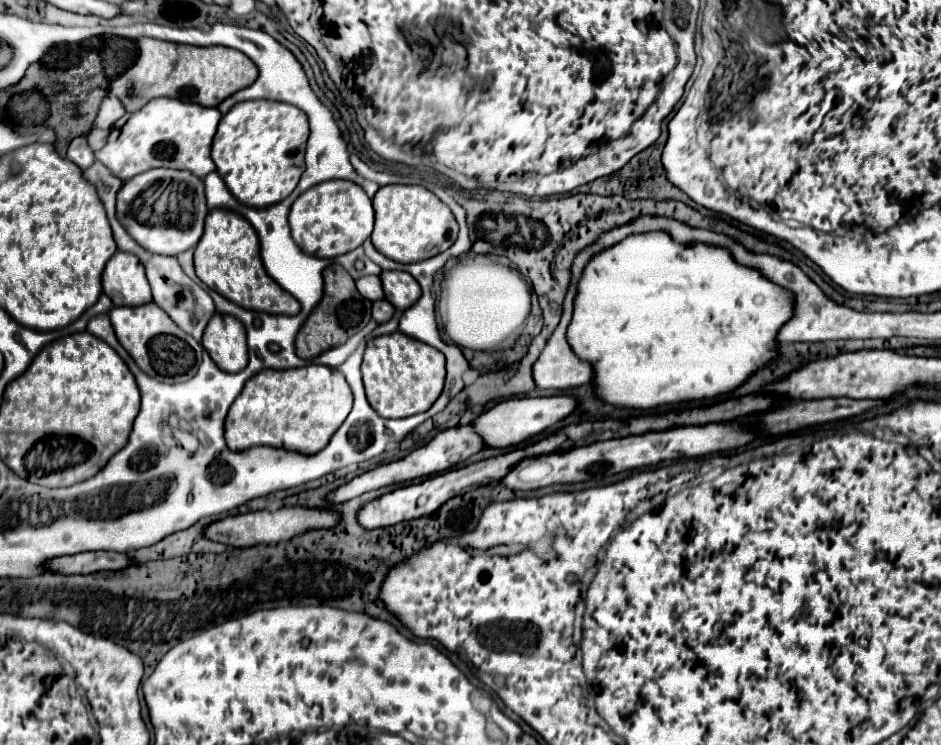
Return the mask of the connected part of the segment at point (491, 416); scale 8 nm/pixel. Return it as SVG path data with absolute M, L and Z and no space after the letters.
M554 395L554 397L522 397L522 399L506 399L494 405L490 411L480 415L474 425L480 431L480 437L488 447L510 447L532 435L552 427L554 423L568 417L578 407L578 399L574 395Z

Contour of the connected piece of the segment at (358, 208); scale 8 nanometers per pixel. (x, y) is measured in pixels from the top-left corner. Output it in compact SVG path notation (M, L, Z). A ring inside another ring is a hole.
M324 181L302 193L290 209L290 229L296 245L316 257L338 257L360 247L372 233L372 199L352 181Z

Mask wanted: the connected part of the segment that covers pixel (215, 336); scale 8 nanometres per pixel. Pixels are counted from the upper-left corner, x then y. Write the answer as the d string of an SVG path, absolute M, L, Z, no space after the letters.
M216 313L202 339L212 361L226 373L238 373L248 365L248 345L244 325L232 315Z

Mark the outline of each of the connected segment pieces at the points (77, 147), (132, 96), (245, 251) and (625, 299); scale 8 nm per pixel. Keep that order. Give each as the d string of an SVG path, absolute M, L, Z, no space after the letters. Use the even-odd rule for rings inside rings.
M84 135L72 139L72 143L70 143L70 147L68 147L68 159L70 159L72 163L76 163L80 169L88 169L88 167L96 161L96 159L94 159L94 153L92 153L92 149L88 147Z
M138 39L140 57L120 77L112 79L110 93L120 99L128 113L142 109L150 99L172 97L204 107L218 107L226 97L252 85L258 77L258 67L244 53L226 47L190 47L160 39Z
M224 209L208 213L204 235L194 253L194 265L202 283L244 309L270 315L296 315L300 311L300 303L266 273L260 259L258 235L252 225L236 213Z
M656 231L652 235L630 235L630 239L624 239L624 243L618 243L616 247L602 251L600 255L596 255L596 259L592 259L592 263L588 263L580 279L580 295L576 295L576 311L568 327L568 341L572 343L576 355L580 355L582 359L592 359L592 367L596 367L594 375L596 395L602 401L632 409L652 409L682 401L710 399L742 385L748 379L748 375L758 371L758 367L768 365L768 361L776 357L776 331L790 319L790 315L792 315L792 295L776 287L774 283L762 279L762 275L756 269L738 265L732 259L732 255L728 255L728 251L724 251L722 247L704 247L696 243L692 243L692 247L680 247L678 243L672 243L668 235Z

